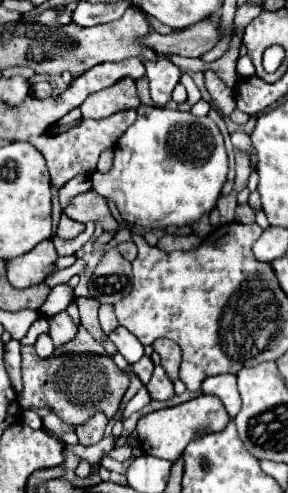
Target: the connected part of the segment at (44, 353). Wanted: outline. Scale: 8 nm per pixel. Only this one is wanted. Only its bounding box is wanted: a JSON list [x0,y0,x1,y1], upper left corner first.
[35,334,55,358]

